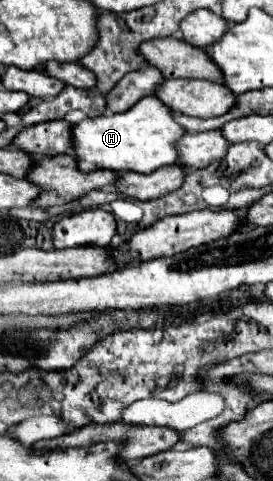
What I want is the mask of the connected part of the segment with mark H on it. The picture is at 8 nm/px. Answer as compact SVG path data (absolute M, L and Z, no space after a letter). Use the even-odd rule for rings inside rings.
M146 96L124 114L104 114L86 118L74 126L74 154L84 172L98 168L152 168L132 172L154 172L178 162L178 142L186 130L174 120L174 112L156 96Z

